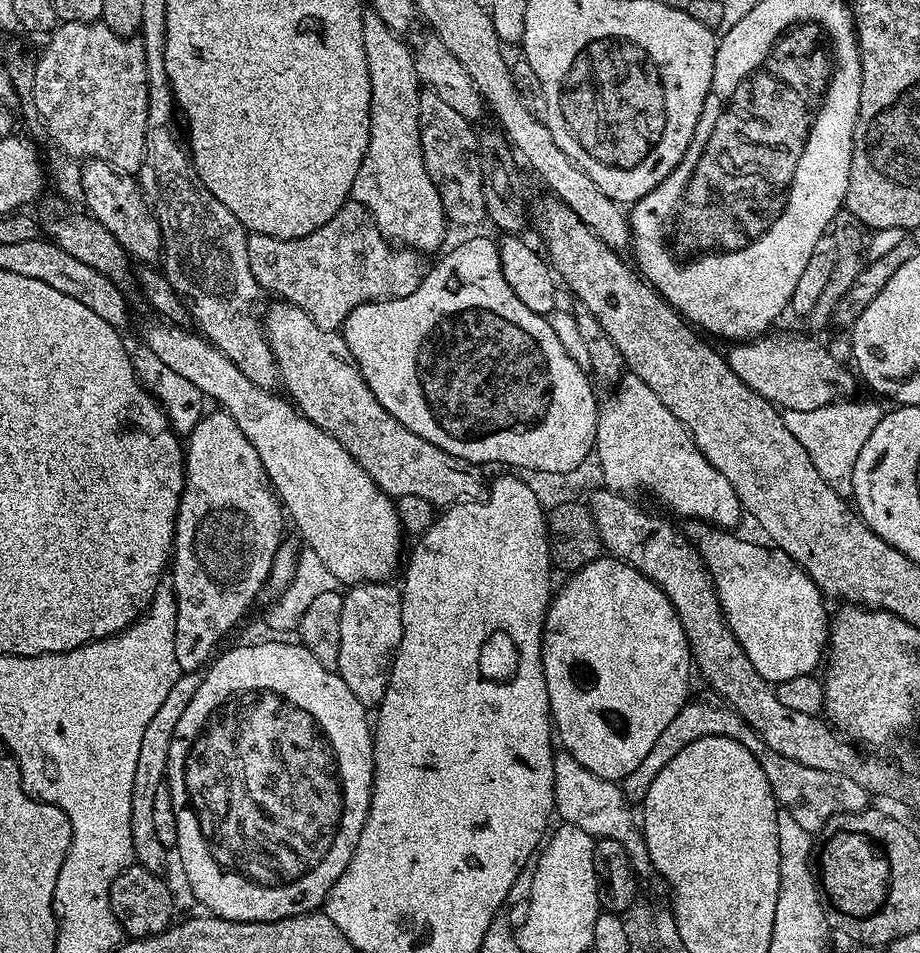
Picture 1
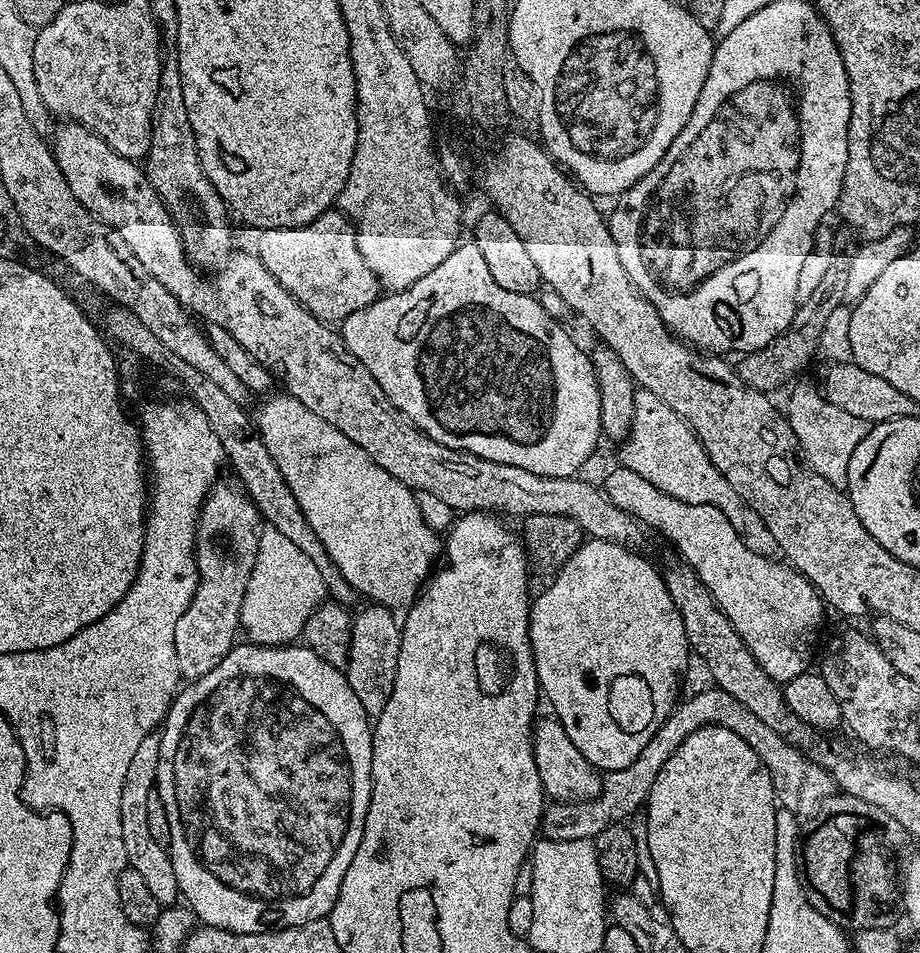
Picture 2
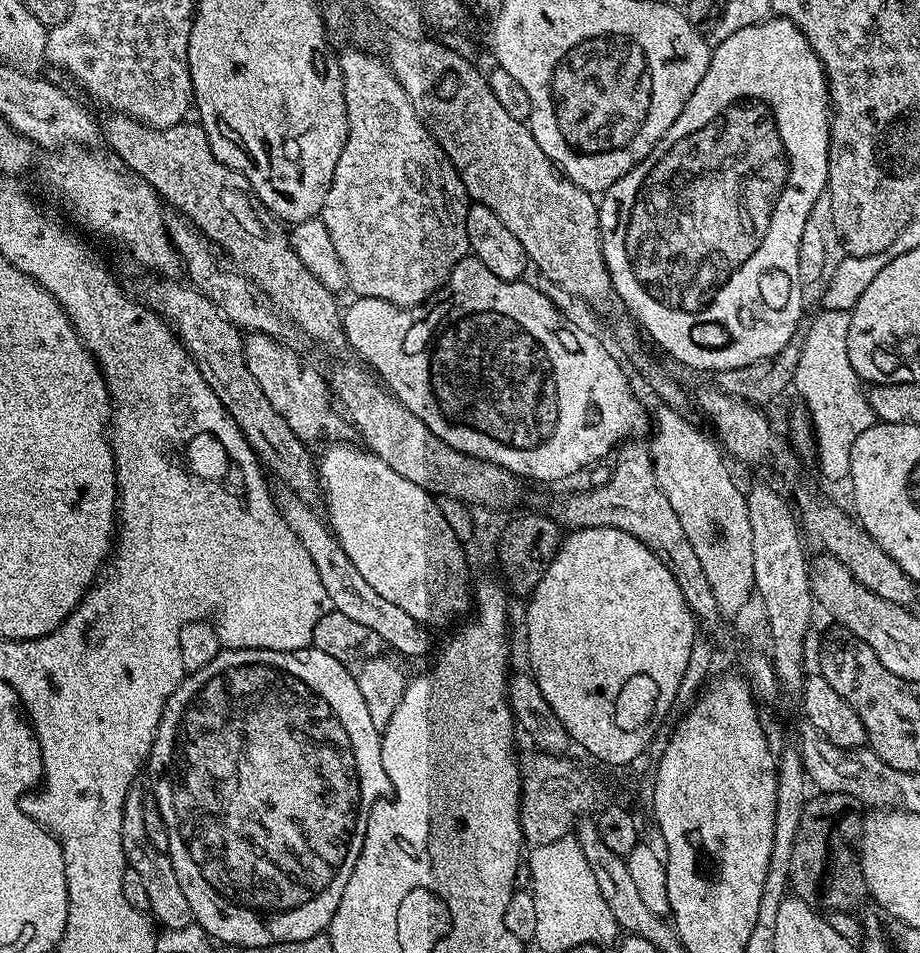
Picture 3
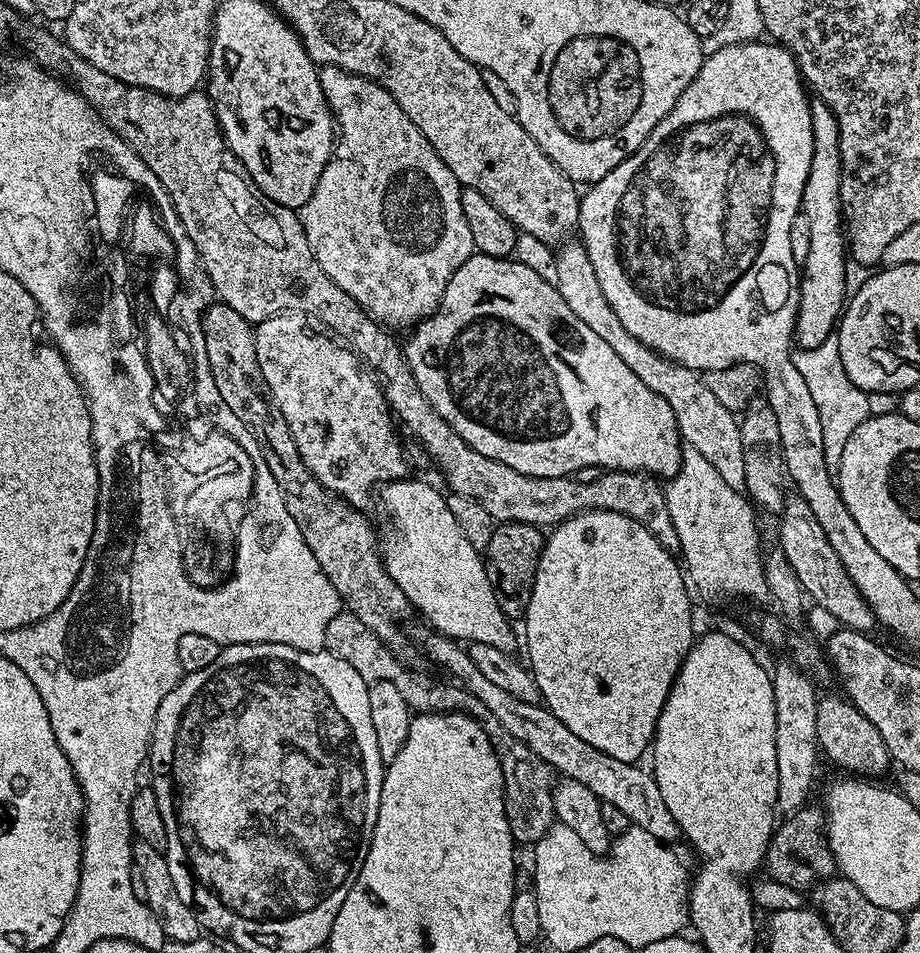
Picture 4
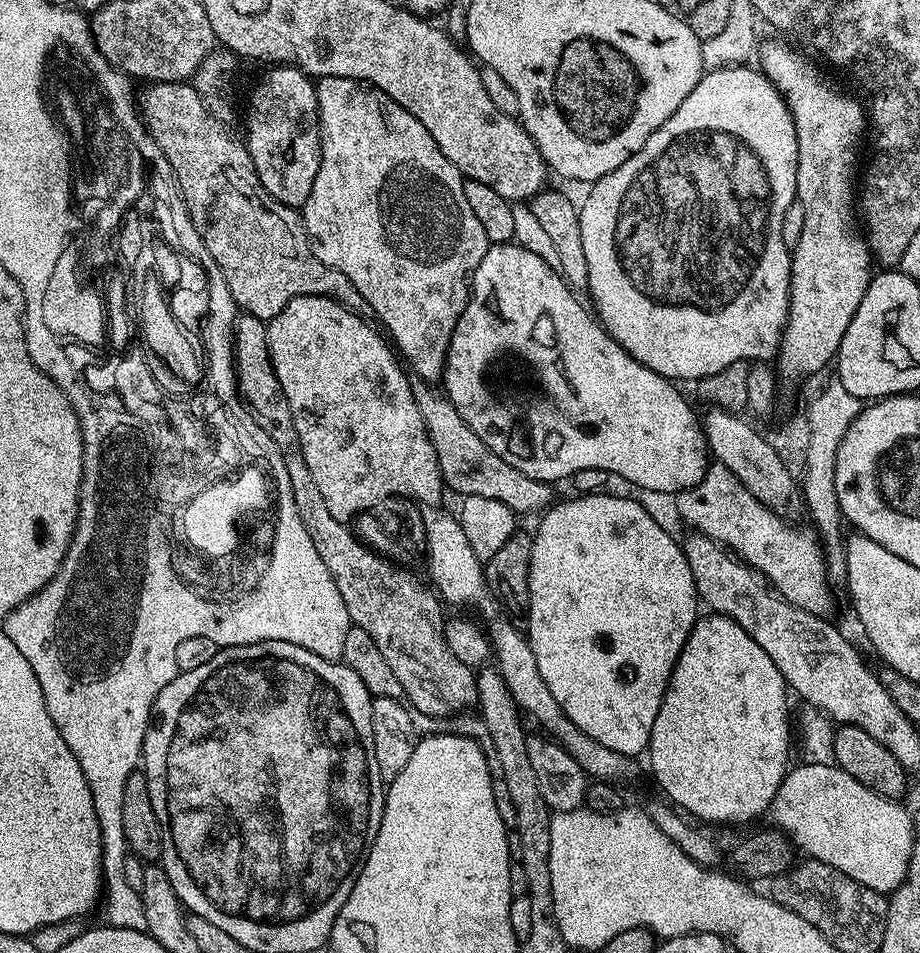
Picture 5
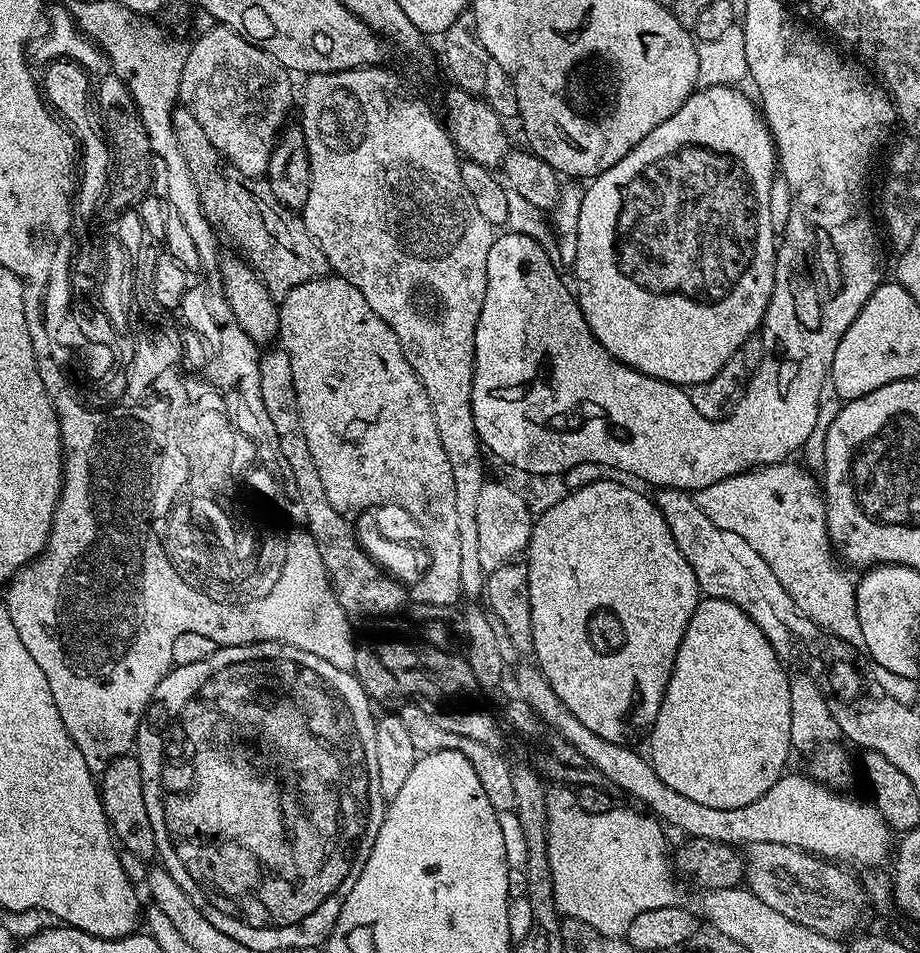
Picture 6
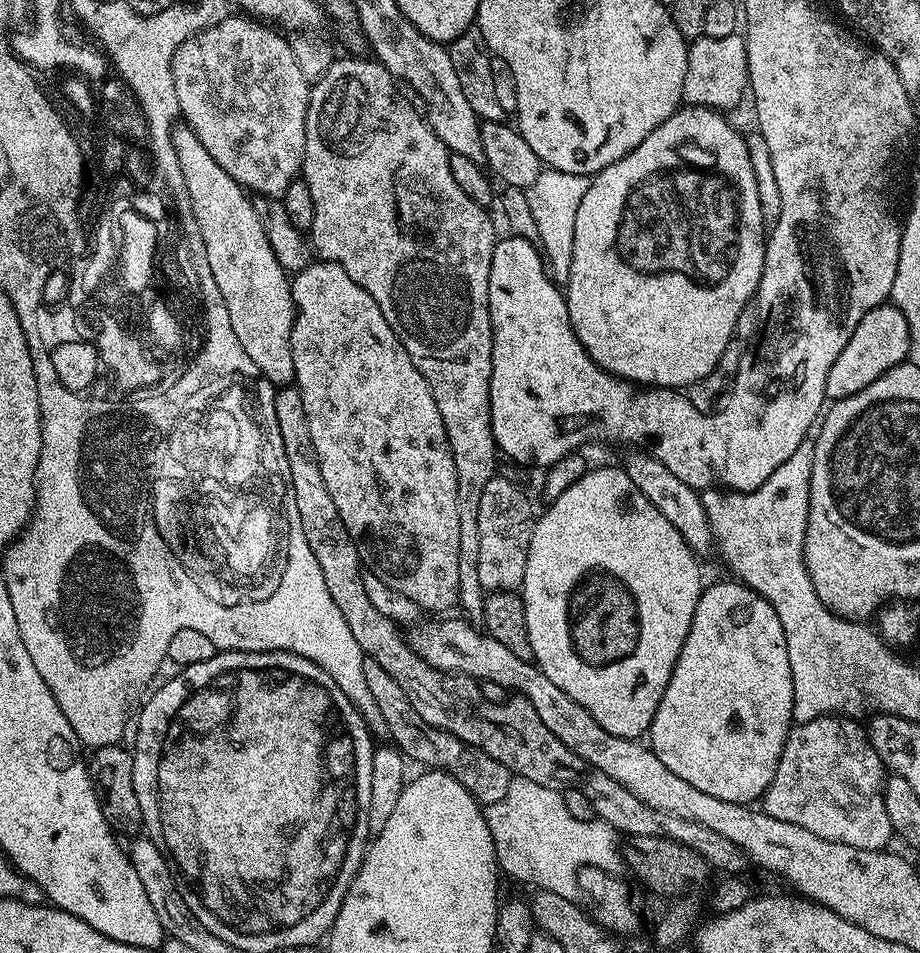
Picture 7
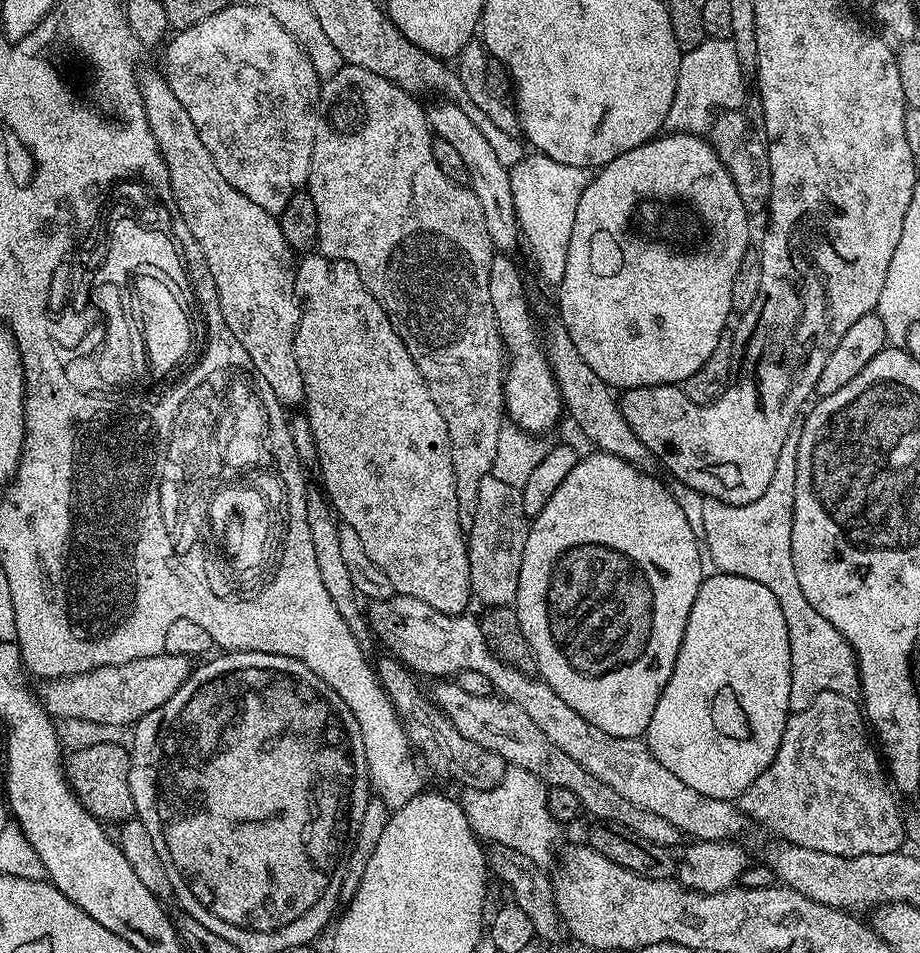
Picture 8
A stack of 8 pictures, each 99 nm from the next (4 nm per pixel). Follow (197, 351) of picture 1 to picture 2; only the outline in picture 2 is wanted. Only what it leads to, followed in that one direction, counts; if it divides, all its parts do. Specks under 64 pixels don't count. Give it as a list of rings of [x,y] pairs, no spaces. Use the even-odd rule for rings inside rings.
[[[287,394],[271,396],[254,412],[256,431],[266,450],[270,450],[278,470],[282,470],[282,478],[286,478],[294,498],[298,498],[298,506],[302,506],[314,534],[318,534],[318,542],[322,542],[342,578],[346,578],[361,597],[369,596],[369,601],[393,610],[411,608],[434,571],[436,555],[439,557],[442,552],[441,537],[426,526],[422,510],[418,510],[416,493],[398,482],[394,474],[386,474],[386,470],[382,470],[362,446],[350,442],[342,430],[330,426],[326,418],[318,418],[318,414],[306,410],[298,398]]]

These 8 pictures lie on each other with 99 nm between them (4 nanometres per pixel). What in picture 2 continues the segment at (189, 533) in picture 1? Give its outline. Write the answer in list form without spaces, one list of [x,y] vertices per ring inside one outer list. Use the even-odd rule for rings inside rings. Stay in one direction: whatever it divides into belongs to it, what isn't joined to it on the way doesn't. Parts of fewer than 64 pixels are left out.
[[[240,486],[220,487],[213,487],[200,508],[200,523],[196,526],[196,574],[200,580],[186,614],[174,626],[174,654],[178,654],[181,677],[188,682],[210,674],[237,643],[242,602],[260,545],[262,517],[248,493]]]

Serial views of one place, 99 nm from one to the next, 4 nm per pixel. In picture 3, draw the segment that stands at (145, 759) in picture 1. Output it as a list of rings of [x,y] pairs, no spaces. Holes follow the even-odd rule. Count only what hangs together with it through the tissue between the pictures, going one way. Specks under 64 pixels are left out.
[[[133,786],[126,794],[126,802],[122,806],[122,850],[124,851],[124,859],[127,867],[136,870],[139,877],[142,878],[143,888],[146,890],[147,897],[149,898],[147,911],[150,913],[153,921],[160,928],[186,926],[187,924],[193,923],[190,902],[186,902],[186,894],[182,894],[182,885],[178,883],[178,874],[174,874],[174,866],[172,865],[171,858],[168,857],[168,853],[158,850],[158,846],[154,846],[154,842],[150,842],[150,838],[146,835],[145,799],[145,793],[140,793],[139,787],[136,786]]]

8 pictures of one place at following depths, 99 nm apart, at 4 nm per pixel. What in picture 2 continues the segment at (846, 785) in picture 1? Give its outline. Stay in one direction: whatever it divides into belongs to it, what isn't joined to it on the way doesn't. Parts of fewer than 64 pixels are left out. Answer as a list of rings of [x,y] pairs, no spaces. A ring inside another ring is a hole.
[[[714,687],[701,693],[681,699],[672,712],[662,722],[662,726],[650,738],[648,748],[634,758],[630,766],[617,772],[607,773],[600,785],[600,795],[594,800],[582,800],[578,804],[549,803],[544,810],[542,832],[550,840],[590,840],[595,841],[602,830],[611,824],[622,824],[631,821],[636,811],[643,809],[648,802],[650,790],[654,790],[654,778],[658,778],[658,770],[666,766],[666,758],[694,734],[694,730],[702,730],[711,724],[720,724],[728,730],[734,730],[762,758],[762,762],[770,770],[772,785],[776,791],[776,799],[780,808],[790,810],[796,817],[815,817],[816,811],[826,798],[837,791],[836,783],[826,769],[809,760],[804,753],[799,752],[790,742],[786,742],[758,714],[750,714],[738,698],[726,694],[726,690]]]

